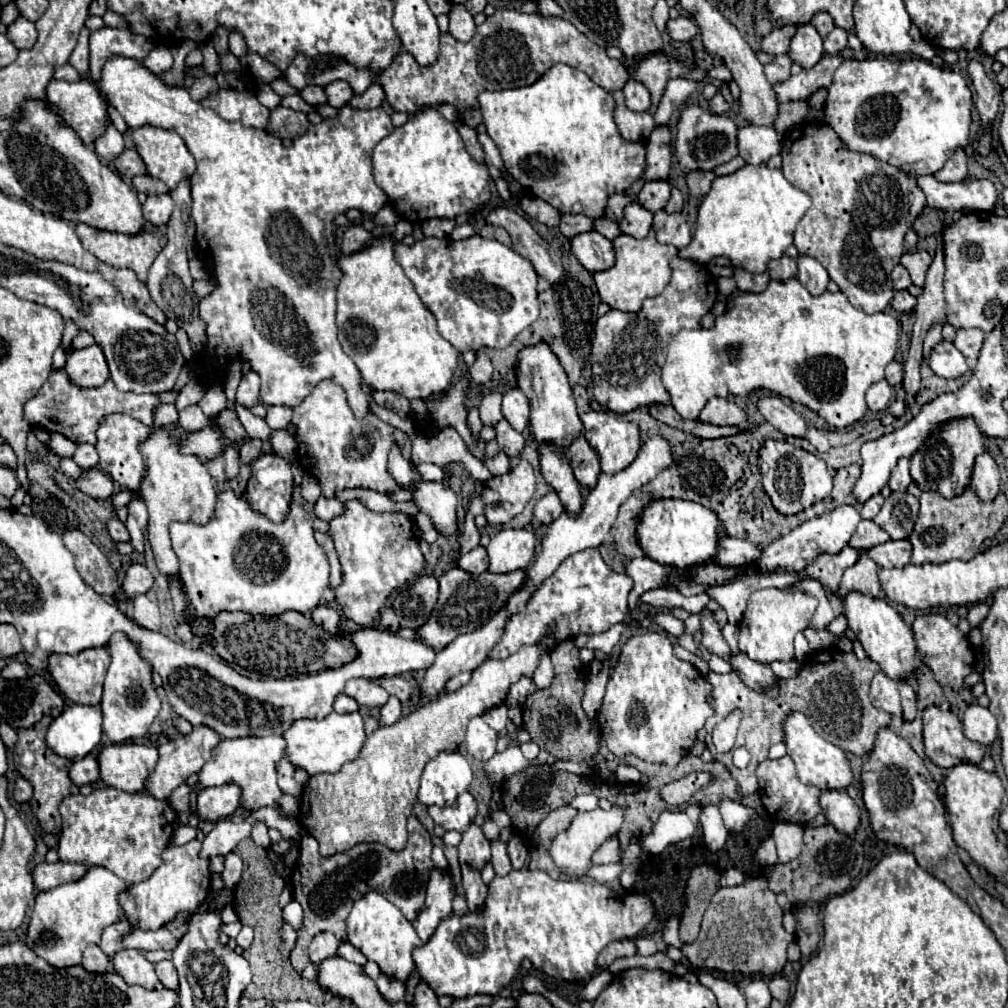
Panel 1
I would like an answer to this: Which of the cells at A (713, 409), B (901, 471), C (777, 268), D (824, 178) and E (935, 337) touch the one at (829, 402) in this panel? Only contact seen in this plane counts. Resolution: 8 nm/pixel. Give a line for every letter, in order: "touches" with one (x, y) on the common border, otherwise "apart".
A: touches (706, 403)
B: apart
C: touches (785, 280)
D: touches (855, 306)
E: apart

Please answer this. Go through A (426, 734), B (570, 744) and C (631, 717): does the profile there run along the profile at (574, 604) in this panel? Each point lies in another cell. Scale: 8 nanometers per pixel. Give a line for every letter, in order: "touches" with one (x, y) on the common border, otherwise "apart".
A: touches (524, 645)
B: touches (562, 641)
C: apart

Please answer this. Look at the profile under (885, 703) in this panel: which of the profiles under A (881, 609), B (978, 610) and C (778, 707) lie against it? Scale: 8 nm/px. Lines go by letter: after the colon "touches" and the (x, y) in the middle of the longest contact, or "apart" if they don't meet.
A: touches (888, 676)
B: apart
C: touches (870, 697)

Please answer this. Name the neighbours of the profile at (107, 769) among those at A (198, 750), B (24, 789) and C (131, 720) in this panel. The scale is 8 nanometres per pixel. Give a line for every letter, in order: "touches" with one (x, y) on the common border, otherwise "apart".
A: touches (151, 769)
B: apart
C: touches (126, 741)

